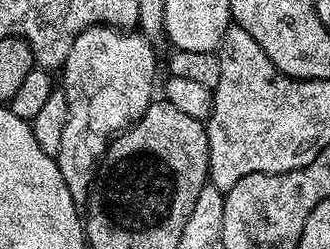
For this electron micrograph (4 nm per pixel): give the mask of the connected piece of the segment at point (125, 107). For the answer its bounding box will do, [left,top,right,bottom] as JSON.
[54,26,157,170]

